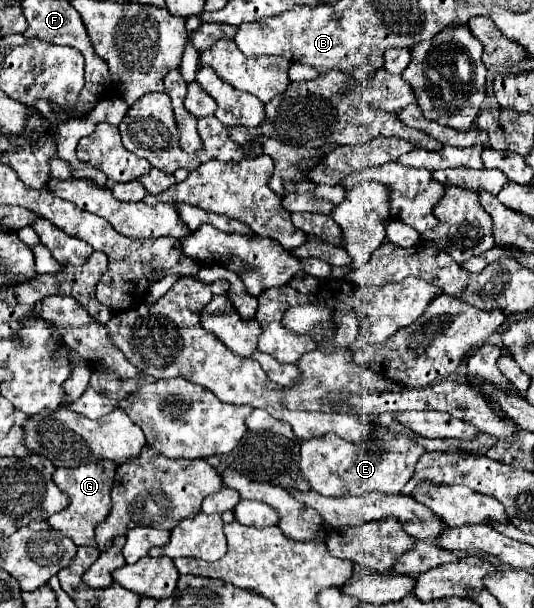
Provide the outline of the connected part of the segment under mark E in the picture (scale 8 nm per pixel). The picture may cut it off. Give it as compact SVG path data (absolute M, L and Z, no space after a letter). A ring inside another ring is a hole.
M392 414L368 416L366 420L378 422L384 428L374 432L370 444L352 444L336 434L326 434L322 438L314 438L302 444L300 452L300 470L302 476L308 480L310 490L322 496L346 496L346 494L364 494L366 490L380 490L384 494L398 494L406 482L414 476L414 468L418 458L426 452L418 444L408 440L408 432L400 426ZM388 428L388 430L386 430Z

